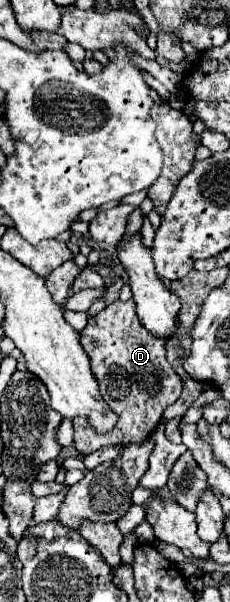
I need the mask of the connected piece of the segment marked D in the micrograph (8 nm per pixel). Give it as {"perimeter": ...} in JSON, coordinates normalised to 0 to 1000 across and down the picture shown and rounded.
{"perimeter":[[[578,498],[483,502],[413,528],[387,528],[352,551],[352,571],[396,595],[396,611],[422,625],[439,658],[517,688],[509,708],[457,724],[404,724],[404,711],[370,698],[317,698],[326,744],[352,754],[396,754],[491,738],[622,734],[691,704],[709,681],[752,671],[796,645],[796,631],[752,618],[717,595],[717,561],[639,551],[587,518]]]}

